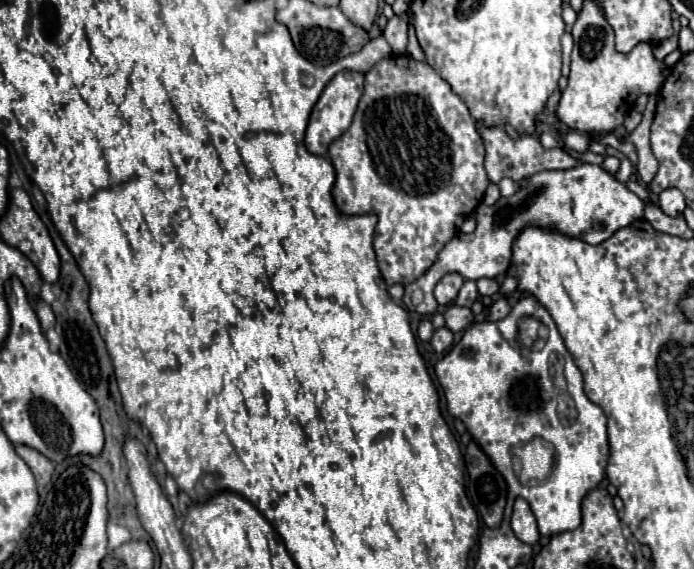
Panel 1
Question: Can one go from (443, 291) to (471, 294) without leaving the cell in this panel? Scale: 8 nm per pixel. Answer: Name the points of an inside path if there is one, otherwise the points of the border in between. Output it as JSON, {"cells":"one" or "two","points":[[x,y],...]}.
{"cells":"two","points":[[455,303],[456,298],[458,297],[458,292],[460,291],[460,288],[462,287],[462,284],[464,284],[465,280]]}

